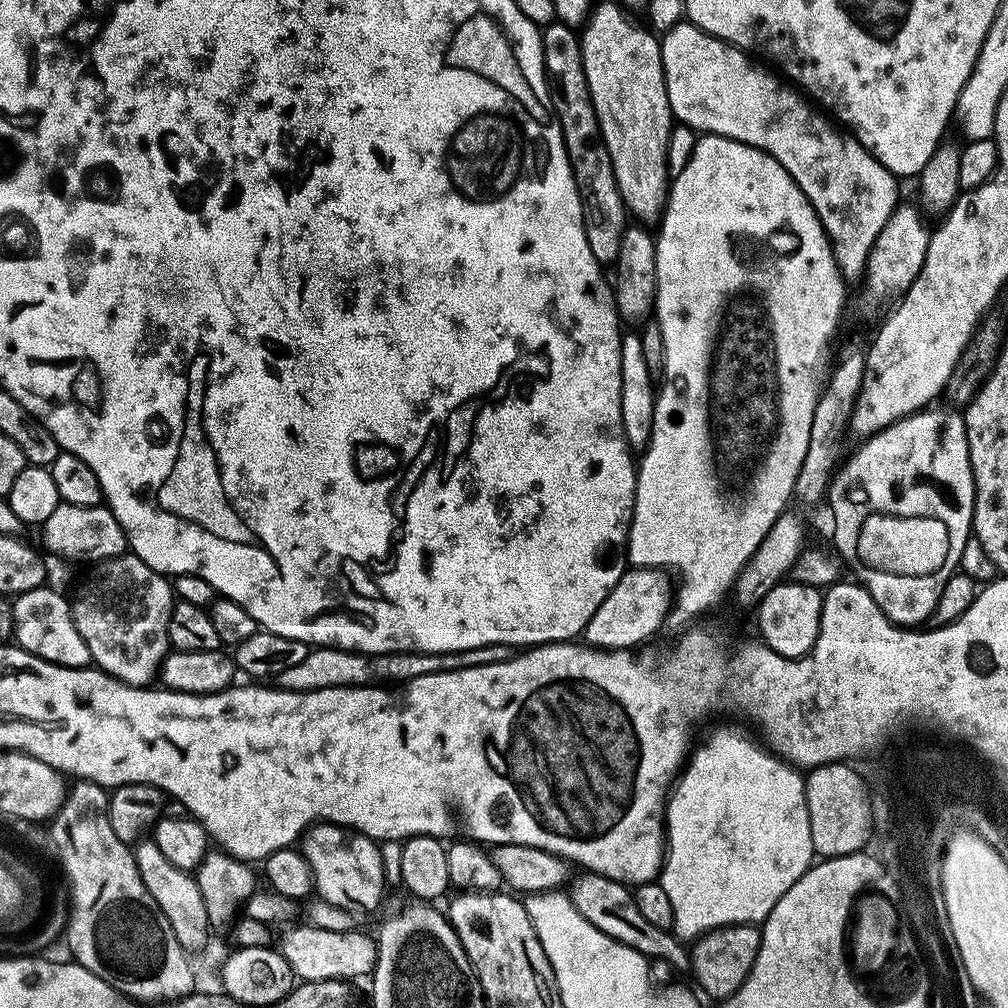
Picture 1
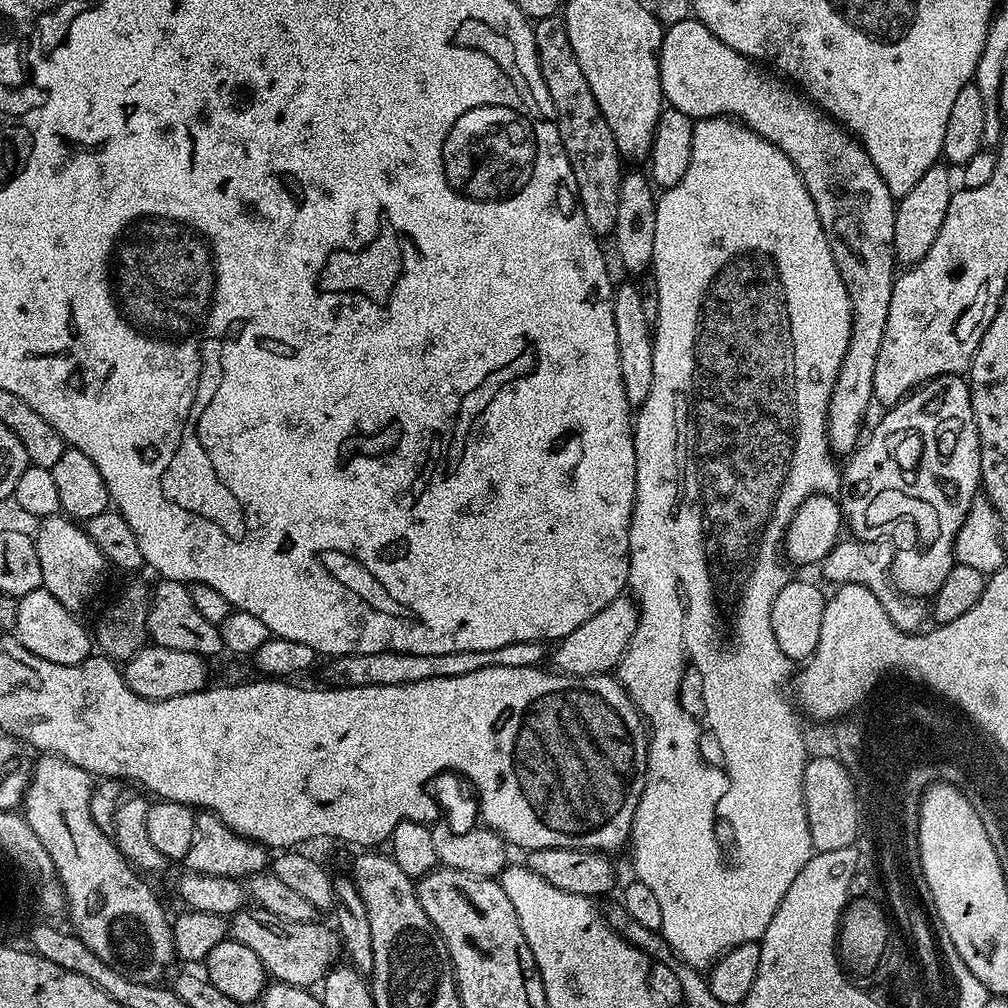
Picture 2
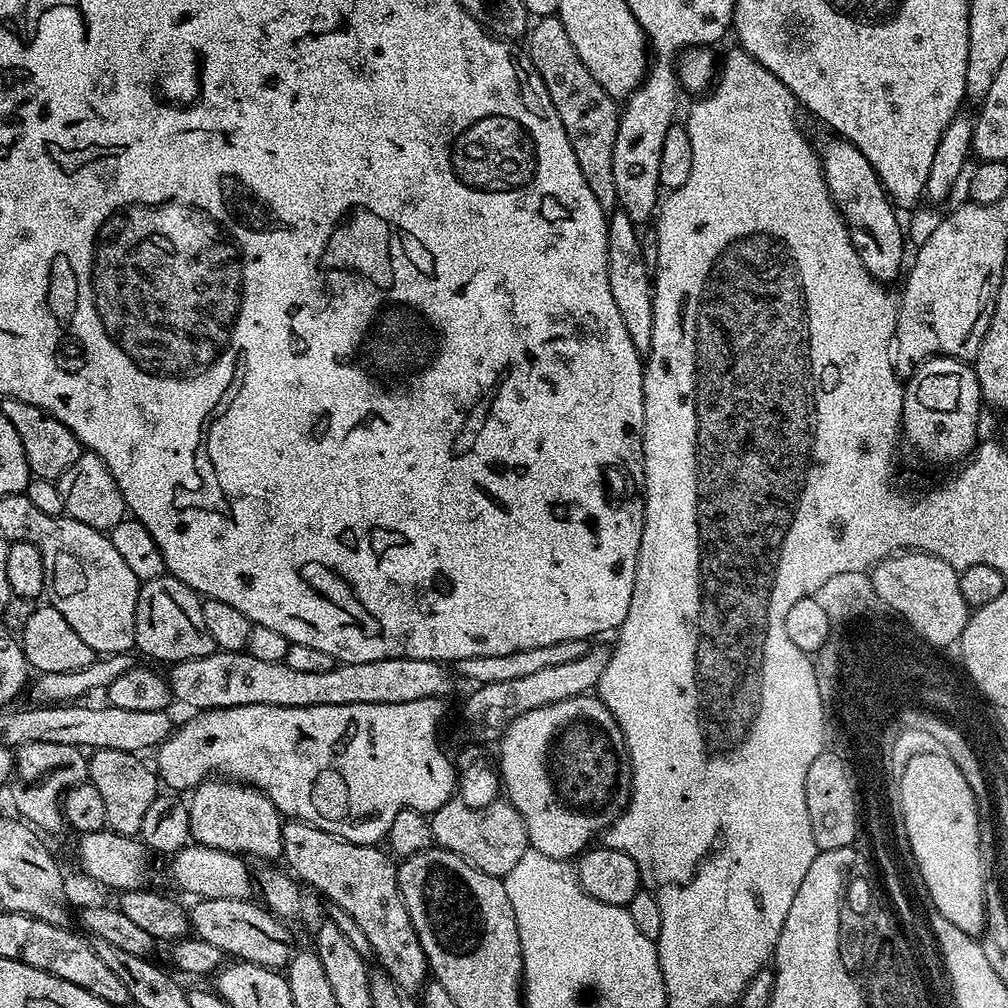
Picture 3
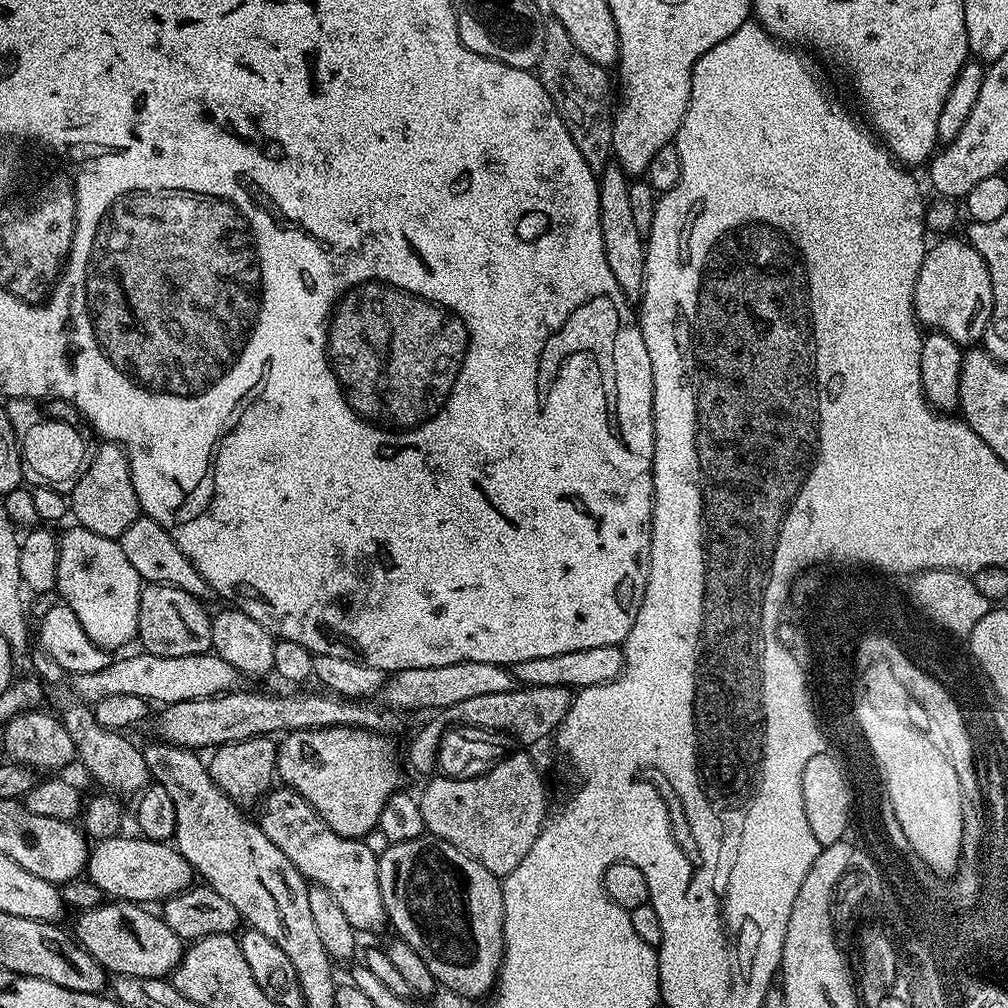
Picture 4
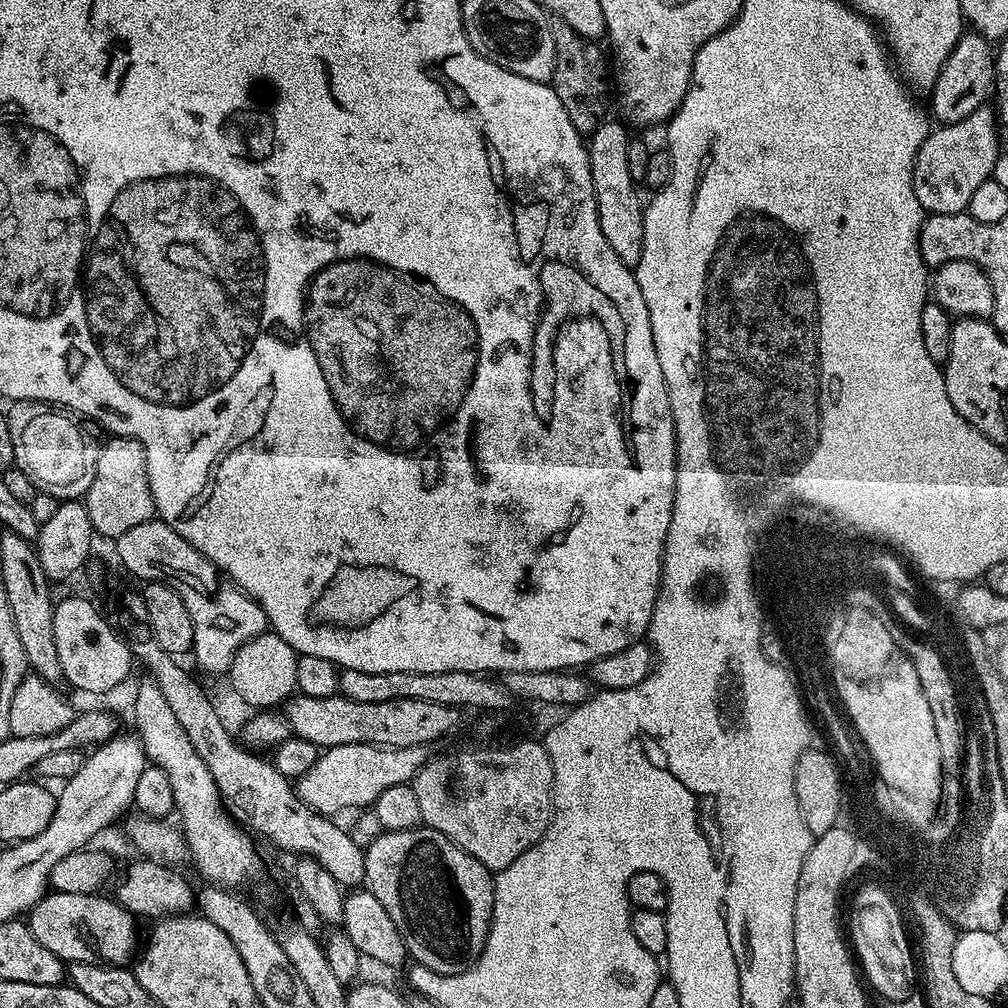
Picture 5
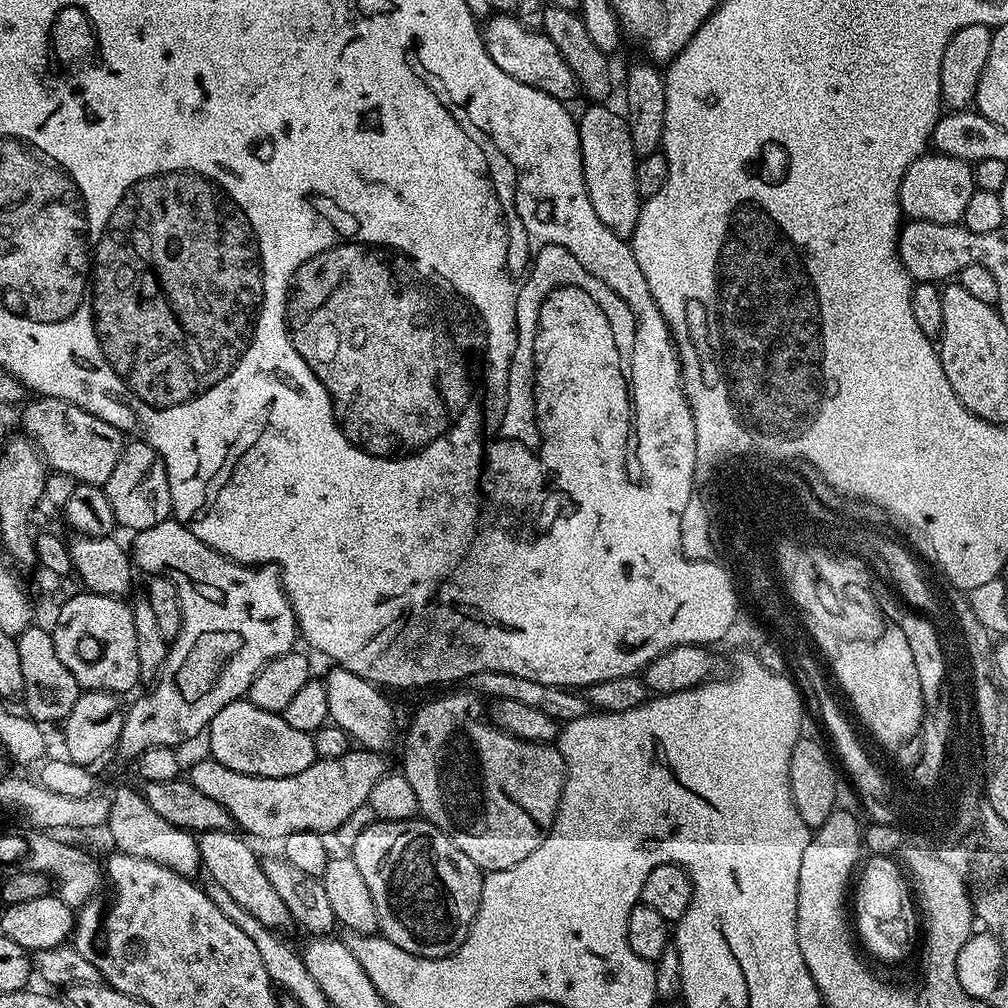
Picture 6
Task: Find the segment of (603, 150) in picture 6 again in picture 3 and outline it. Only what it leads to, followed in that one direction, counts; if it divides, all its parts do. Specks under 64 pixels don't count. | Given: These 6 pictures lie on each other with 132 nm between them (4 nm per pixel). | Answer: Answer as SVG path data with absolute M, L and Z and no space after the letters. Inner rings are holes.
M619 210L608 216L608 277L610 278L610 294L618 305L618 314L622 314L622 322L626 325L626 334L630 334L630 342L641 354L647 354L652 348L654 334L654 310L652 309L653 277L648 276L645 259L642 258L638 226L631 218Z

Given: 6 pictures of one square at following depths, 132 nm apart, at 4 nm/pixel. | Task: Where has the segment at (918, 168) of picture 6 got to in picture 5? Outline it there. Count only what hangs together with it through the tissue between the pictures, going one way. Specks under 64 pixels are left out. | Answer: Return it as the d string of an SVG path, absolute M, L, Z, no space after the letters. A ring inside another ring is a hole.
M991 107L976 108L974 114L970 114L962 122L953 124L940 124L929 131L926 142L916 155L914 162L914 195L918 197L918 202L928 214L955 214L963 212L968 207L970 198L974 195L974 190L982 186L982 182L992 179L994 162L1001 154L1000 136L996 133L998 129L998 116L995 111L991 112Z

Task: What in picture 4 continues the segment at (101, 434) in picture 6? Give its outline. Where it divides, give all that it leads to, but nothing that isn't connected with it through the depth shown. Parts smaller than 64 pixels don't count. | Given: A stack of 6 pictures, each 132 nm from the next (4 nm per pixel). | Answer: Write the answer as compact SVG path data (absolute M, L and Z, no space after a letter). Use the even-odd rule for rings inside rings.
M12 398L7 401L8 417L10 426L14 426L16 439L20 441L20 454L22 463L29 477L33 476L37 485L44 485L48 488L55 488L63 494L71 493L72 487L78 482L78 478L86 470L90 459L90 447L88 440L84 437L84 432L80 428L75 428L68 420L56 420L52 412L43 412L39 408L37 401L32 398Z

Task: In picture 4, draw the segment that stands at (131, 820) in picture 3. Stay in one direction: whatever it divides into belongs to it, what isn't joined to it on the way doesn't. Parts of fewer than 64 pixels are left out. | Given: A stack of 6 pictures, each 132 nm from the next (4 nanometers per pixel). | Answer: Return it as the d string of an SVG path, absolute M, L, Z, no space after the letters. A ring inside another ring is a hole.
M75 702L76 704L64 704L58 709L60 721L66 726L66 730L70 734L70 738L76 747L76 754L79 763L84 763L84 768L101 784L101 789L107 790L109 793L115 794L117 797L125 798L124 796L135 797L137 794L144 791L150 783L148 767L146 766L146 758L143 751L138 747L135 748L130 741L127 740L127 735L119 732L112 732L108 728L98 726L96 721L95 711L89 705L83 702Z

